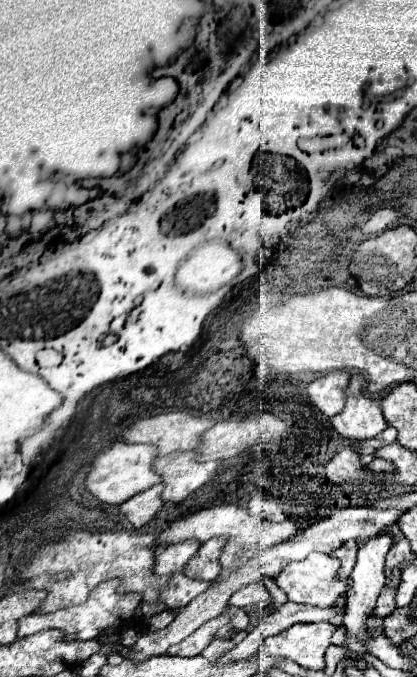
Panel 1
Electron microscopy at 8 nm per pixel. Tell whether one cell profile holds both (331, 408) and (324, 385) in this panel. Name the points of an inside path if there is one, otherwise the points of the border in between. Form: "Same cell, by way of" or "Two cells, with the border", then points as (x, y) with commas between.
Same cell, by way of (321, 398)

